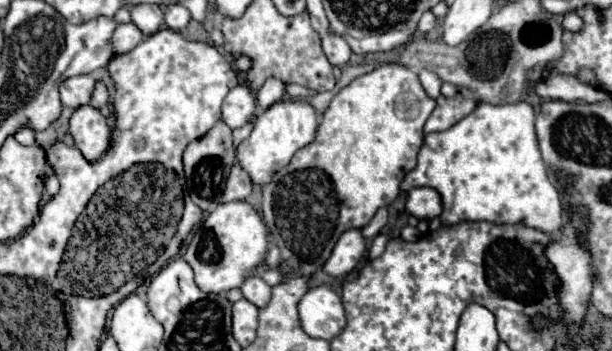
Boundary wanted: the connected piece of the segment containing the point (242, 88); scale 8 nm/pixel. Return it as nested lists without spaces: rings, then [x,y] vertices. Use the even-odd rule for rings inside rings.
[[[238,85],[234,87],[222,103],[222,121],[232,127],[238,129],[242,127],[246,121],[250,121],[254,115],[254,95],[246,85]]]

